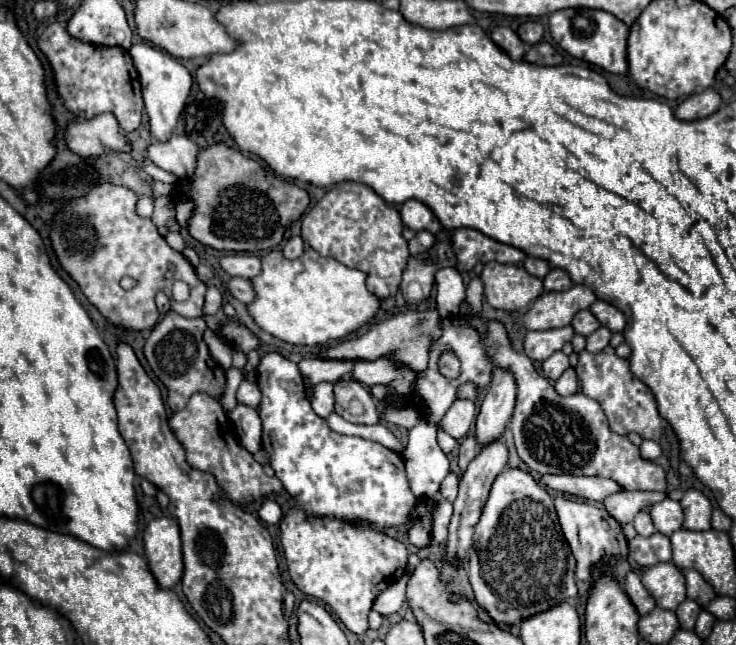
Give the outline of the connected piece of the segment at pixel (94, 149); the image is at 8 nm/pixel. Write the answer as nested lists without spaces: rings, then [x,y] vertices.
[[[110,112],[70,124],[66,130],[66,144],[72,152],[84,158],[132,150],[116,116]]]

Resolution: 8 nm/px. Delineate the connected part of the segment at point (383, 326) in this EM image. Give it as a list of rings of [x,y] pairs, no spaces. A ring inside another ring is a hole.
[[[436,310],[396,314],[390,320],[374,324],[364,336],[344,340],[336,348],[328,348],[324,352],[324,356],[326,358],[336,358],[336,360],[376,360],[378,356],[384,356],[384,354],[392,352],[398,362],[410,366],[414,372],[420,372],[428,364],[428,344],[430,344],[430,340],[436,340],[440,336],[438,322],[440,322],[440,316],[438,316]]]

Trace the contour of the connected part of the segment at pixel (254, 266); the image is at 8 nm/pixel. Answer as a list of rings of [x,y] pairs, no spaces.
[[[234,254],[234,256],[224,256],[220,258],[220,266],[230,274],[230,276],[242,276],[242,278],[254,278],[262,272],[260,258],[256,256],[246,256],[246,254]]]

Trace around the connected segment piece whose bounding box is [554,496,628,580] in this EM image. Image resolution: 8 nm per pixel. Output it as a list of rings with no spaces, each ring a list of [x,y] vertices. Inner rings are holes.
[[[556,496],[554,504],[556,504],[556,512],[558,512],[558,520],[560,520],[564,538],[570,546],[570,552],[576,558],[576,578],[578,580],[590,580],[590,572],[588,572],[590,566],[606,554],[614,556],[616,560],[628,556],[628,544],[626,544],[622,526],[604,508],[590,504],[590,502],[576,502],[564,496]]]

